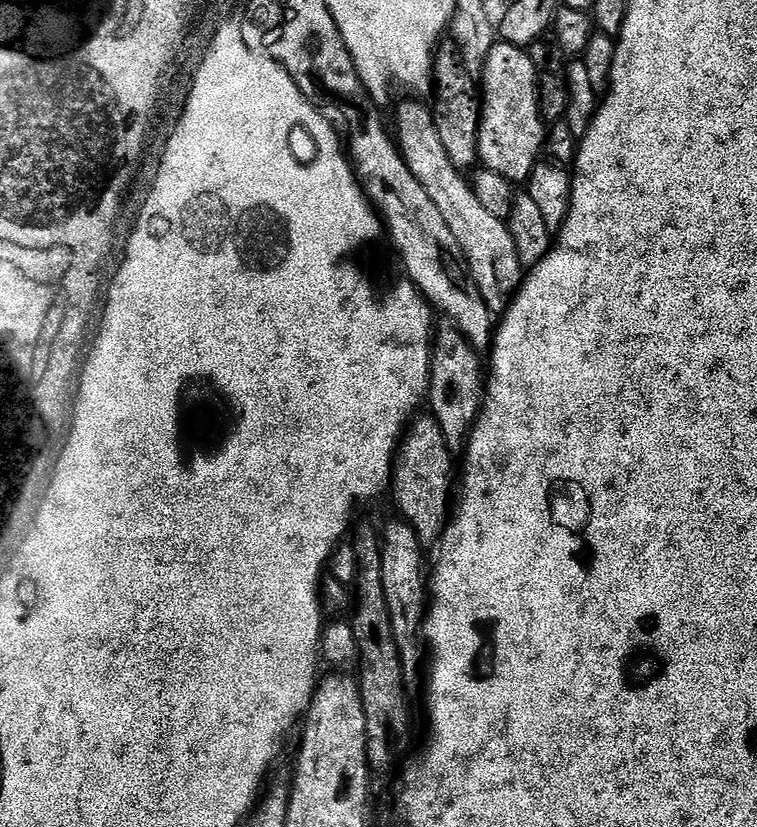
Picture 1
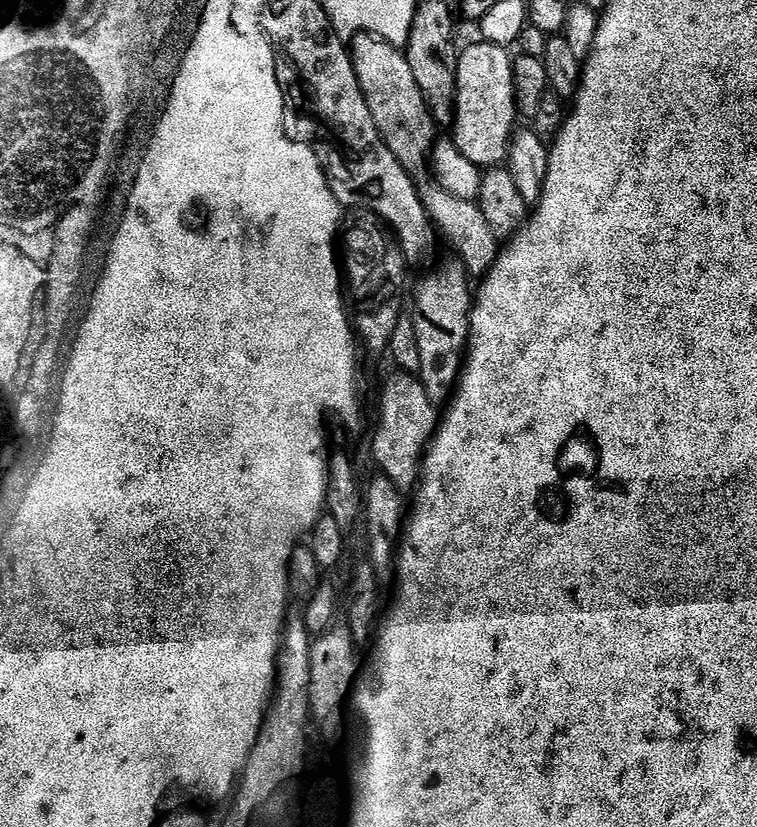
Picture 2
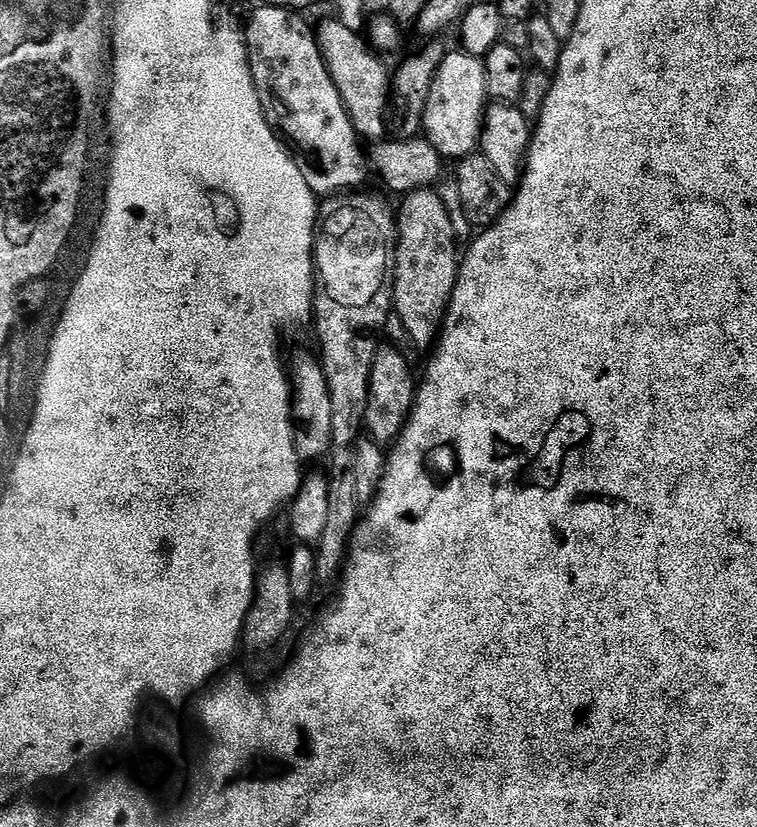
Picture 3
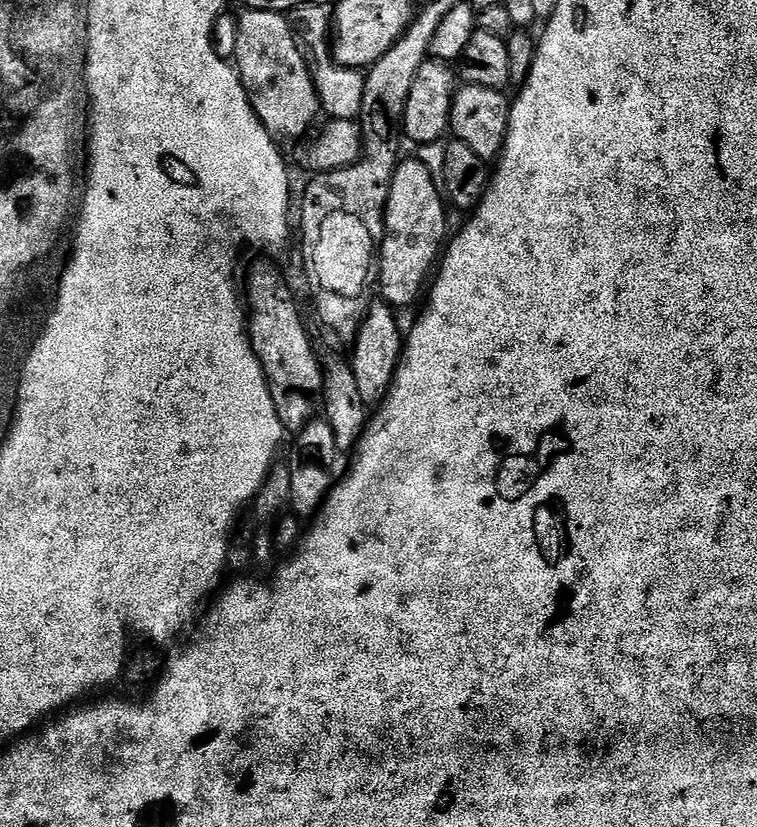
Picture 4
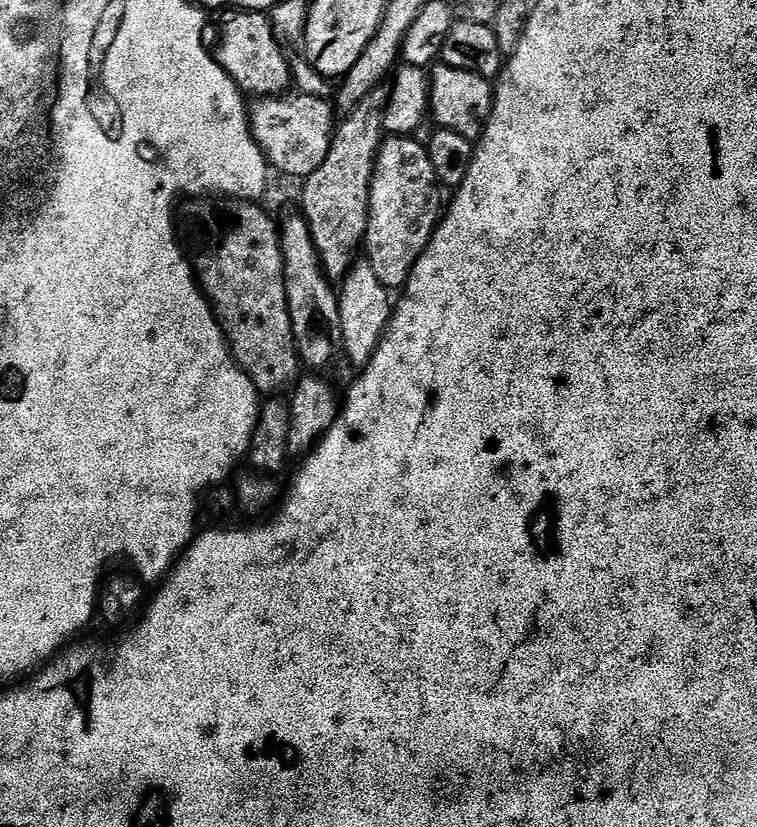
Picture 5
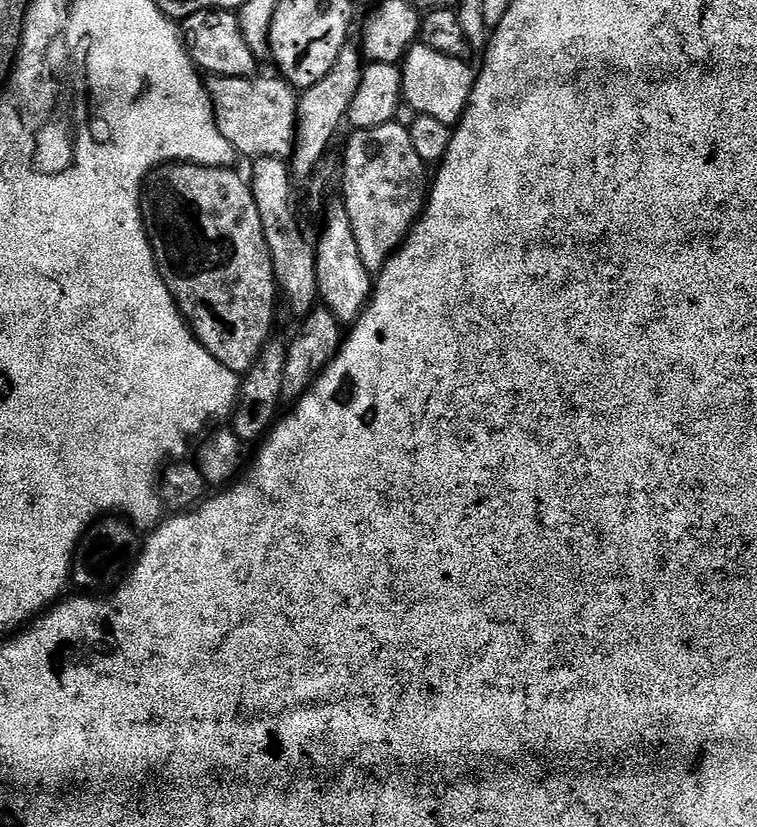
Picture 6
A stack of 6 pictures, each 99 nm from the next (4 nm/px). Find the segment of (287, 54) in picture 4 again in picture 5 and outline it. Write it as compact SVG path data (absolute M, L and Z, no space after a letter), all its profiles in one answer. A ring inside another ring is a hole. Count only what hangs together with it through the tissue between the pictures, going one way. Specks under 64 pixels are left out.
M228 10L223 13L224 21L220 24L220 45L214 48L214 55L222 70L230 74L230 78L240 88L240 91L252 98L279 97L285 95L286 88L276 84L276 68L287 69L289 57L279 40L272 32L272 23L264 12L251 10Z

